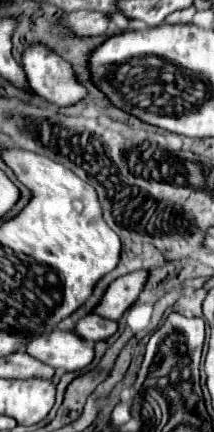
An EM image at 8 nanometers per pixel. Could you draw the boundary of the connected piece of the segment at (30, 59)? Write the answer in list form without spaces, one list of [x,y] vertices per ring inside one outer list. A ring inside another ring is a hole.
[[[31,42],[25,52],[23,52],[23,68],[29,80],[29,86],[35,94],[39,94],[41,98],[45,98],[47,102],[55,104],[57,108],[69,108],[81,100],[87,98],[87,88],[79,82],[79,78],[75,76],[73,64],[67,62],[65,58],[61,58],[55,50],[51,50],[49,46],[41,44],[41,42]]]

